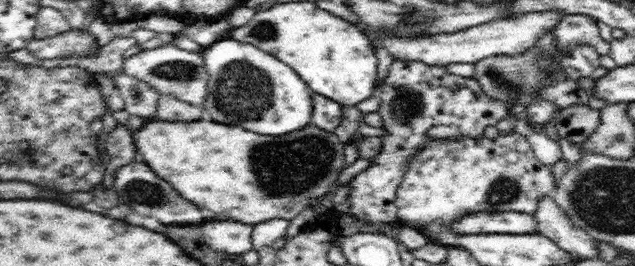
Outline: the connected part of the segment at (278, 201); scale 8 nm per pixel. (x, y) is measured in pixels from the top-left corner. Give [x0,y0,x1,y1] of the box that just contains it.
[133,121,349,223]

